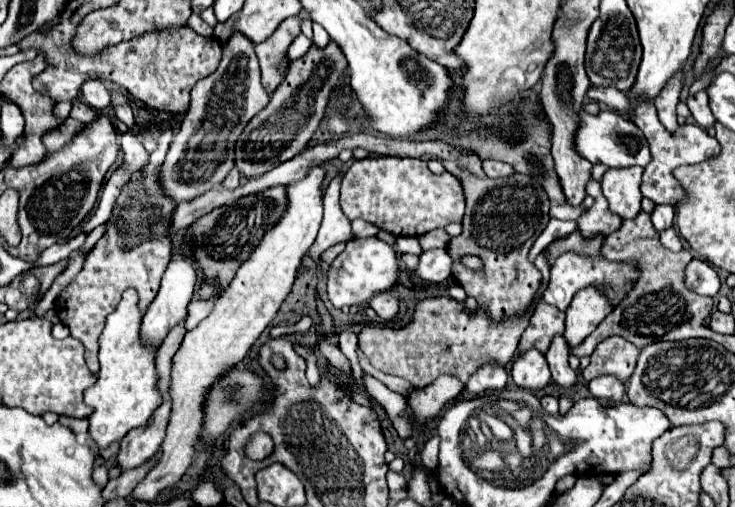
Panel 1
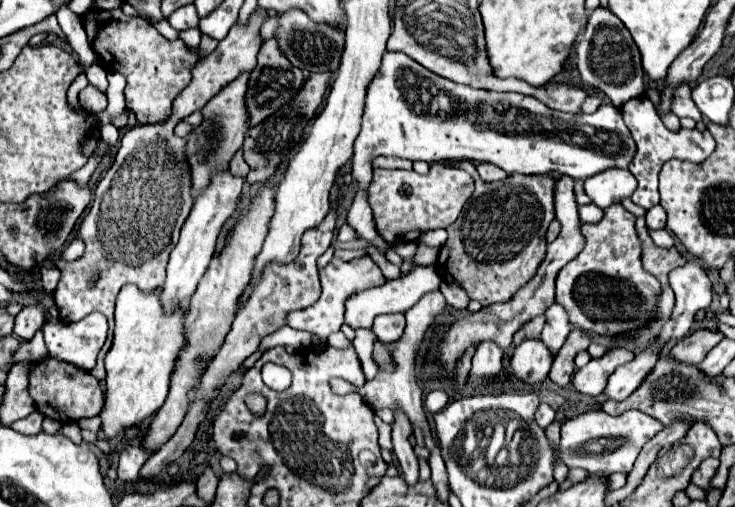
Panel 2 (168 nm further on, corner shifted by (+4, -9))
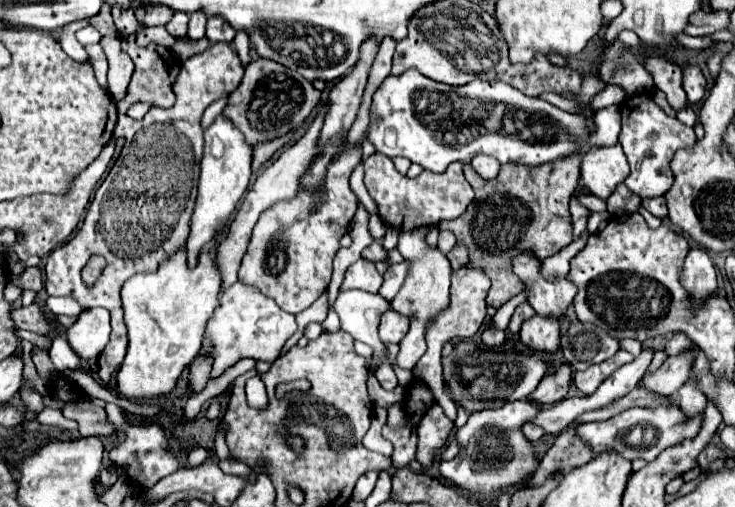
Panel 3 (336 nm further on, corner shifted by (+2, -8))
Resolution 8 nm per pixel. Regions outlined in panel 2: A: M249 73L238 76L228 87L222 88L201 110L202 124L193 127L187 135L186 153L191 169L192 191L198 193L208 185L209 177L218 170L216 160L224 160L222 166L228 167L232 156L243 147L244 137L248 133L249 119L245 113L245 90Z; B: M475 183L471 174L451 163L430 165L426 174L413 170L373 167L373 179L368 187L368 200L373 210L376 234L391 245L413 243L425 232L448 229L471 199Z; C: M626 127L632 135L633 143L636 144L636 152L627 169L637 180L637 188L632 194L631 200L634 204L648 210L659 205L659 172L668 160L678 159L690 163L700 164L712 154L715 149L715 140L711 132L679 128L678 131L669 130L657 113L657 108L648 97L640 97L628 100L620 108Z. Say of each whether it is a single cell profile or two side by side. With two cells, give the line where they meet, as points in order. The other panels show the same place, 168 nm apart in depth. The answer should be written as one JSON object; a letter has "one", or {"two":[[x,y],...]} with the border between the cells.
{"A":"one","B":"one","C":"one"}

